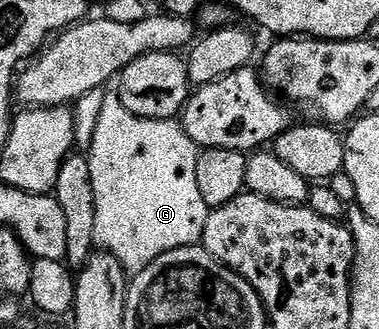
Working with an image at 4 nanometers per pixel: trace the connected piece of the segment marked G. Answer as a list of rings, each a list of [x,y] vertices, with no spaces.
[[[106,96],[103,111],[91,147],[87,150],[91,167],[91,187],[95,191],[95,235],[97,245],[119,259],[126,274],[136,275],[151,267],[159,255],[175,251],[179,247],[198,244],[203,235],[211,210],[199,195],[199,183],[195,179],[195,167],[199,146],[187,135],[180,120],[152,121],[131,115],[123,107],[120,97]]]

